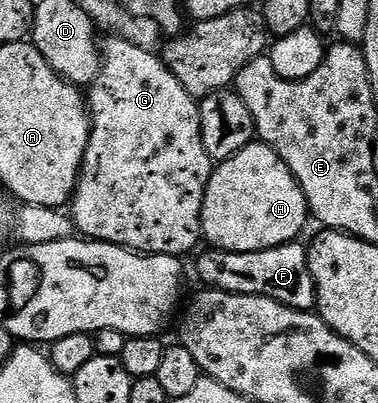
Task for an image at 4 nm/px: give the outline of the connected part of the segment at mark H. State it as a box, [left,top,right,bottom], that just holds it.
[201,143,308,253]

